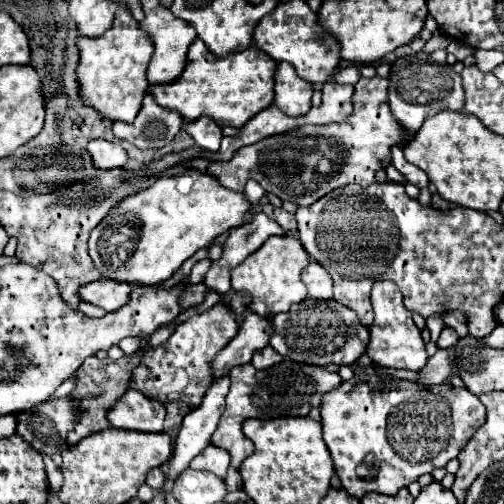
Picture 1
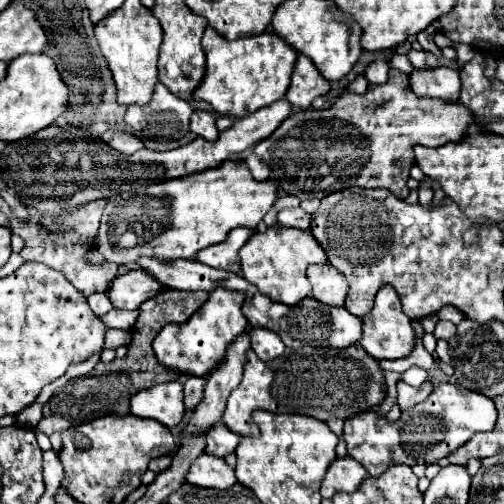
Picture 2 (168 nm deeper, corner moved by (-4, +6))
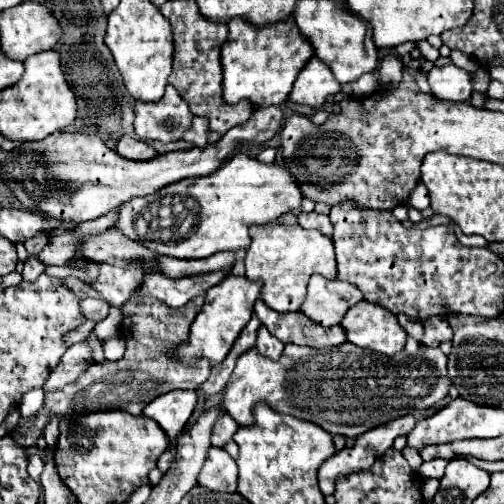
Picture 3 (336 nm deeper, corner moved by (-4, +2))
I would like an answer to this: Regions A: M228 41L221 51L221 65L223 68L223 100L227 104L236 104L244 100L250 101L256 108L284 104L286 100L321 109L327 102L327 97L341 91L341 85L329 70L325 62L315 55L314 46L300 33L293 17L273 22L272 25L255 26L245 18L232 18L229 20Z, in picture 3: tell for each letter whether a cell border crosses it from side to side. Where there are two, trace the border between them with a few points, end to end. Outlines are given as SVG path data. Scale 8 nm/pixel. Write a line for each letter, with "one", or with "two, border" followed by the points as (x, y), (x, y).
A: two, border (314, 54), (295, 77), (289, 92), (289, 98)

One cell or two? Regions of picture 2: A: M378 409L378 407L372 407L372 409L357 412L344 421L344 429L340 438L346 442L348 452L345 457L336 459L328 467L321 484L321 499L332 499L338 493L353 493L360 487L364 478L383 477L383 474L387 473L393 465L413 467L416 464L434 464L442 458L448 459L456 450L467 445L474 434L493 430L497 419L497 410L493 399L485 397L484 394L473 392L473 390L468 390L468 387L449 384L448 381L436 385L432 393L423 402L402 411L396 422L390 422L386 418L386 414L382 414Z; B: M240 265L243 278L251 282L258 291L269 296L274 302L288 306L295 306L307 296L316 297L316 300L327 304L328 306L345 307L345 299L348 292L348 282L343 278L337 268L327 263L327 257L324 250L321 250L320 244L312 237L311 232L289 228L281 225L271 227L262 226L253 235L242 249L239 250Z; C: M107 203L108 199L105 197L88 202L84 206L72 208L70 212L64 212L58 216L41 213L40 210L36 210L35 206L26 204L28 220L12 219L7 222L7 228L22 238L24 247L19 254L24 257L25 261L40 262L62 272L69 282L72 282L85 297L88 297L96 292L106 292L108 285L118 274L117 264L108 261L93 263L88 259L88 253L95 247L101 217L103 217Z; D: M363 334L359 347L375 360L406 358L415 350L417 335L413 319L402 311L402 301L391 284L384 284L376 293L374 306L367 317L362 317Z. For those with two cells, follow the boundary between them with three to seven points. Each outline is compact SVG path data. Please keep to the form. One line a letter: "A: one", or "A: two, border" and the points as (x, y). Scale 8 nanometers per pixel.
A: two, border (347, 455), (358, 462), (369, 476)
B: two, border (326, 263), (311, 263), (305, 270), (305, 276), (310, 284), (311, 295)
C: one
D: one

